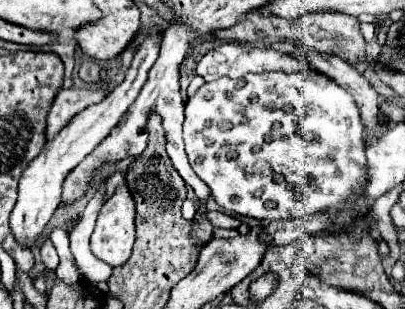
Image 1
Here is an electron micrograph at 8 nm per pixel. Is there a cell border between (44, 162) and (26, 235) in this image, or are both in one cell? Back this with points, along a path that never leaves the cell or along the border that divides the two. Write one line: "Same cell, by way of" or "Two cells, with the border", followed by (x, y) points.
Same cell, by way of (29, 197)

